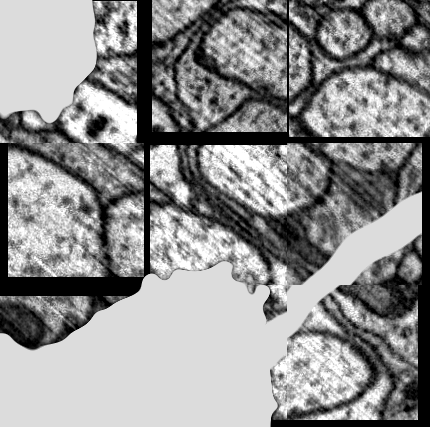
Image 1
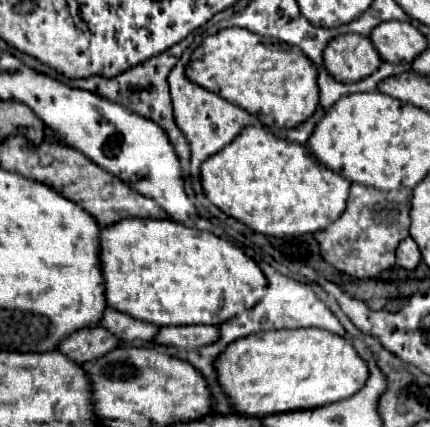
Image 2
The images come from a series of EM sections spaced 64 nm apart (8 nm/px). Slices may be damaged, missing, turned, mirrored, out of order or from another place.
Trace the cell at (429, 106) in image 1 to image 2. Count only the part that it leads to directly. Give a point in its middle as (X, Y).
(373, 140)

